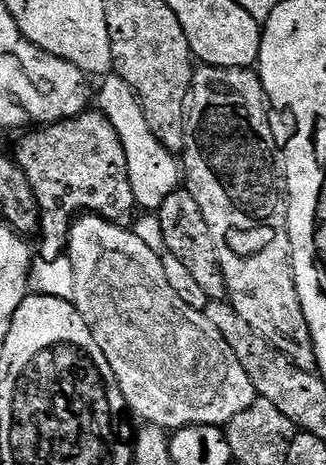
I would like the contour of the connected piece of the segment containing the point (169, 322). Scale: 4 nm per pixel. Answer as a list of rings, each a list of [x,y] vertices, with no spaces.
[[[83,213],[70,227],[68,257],[72,279],[72,301],[78,307],[80,316],[84,316],[84,324],[88,324],[96,344],[100,344],[100,352],[104,352],[108,364],[112,364],[112,372],[120,384],[120,392],[126,397],[127,407],[133,413],[135,410],[143,418],[141,420],[143,423],[160,426],[167,432],[183,430],[186,426],[217,426],[222,428],[227,422],[240,416],[240,412],[244,412],[246,408],[251,406],[256,397],[254,385],[252,380],[248,380],[248,372],[244,372],[240,360],[236,360],[236,352],[232,352],[232,348],[228,348],[228,340],[224,340],[224,336],[220,336],[220,332],[216,332],[212,320],[208,320],[203,311],[188,308],[188,304],[184,304],[184,300],[180,300],[180,296],[176,296],[172,284],[168,284],[168,275],[164,273],[163,255],[157,250],[148,248],[148,244],[144,244],[144,240],[140,240],[140,236],[134,233],[133,229],[112,224],[96,214]]]

